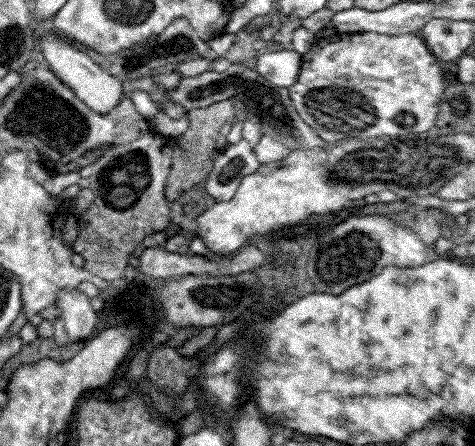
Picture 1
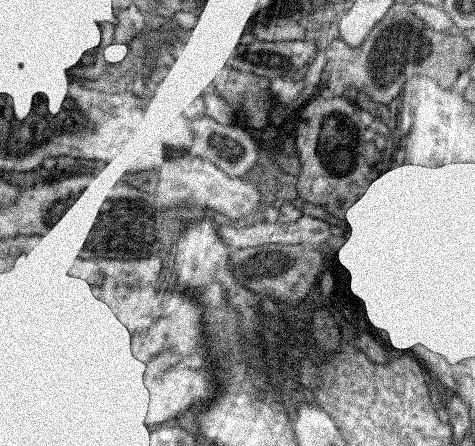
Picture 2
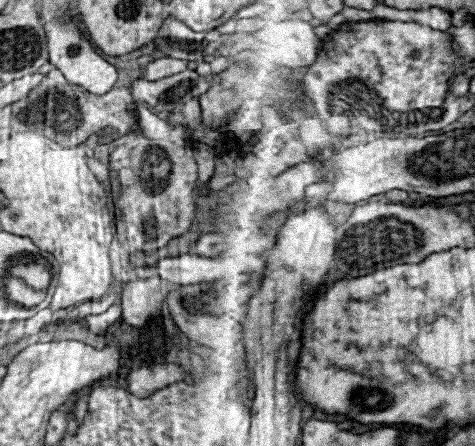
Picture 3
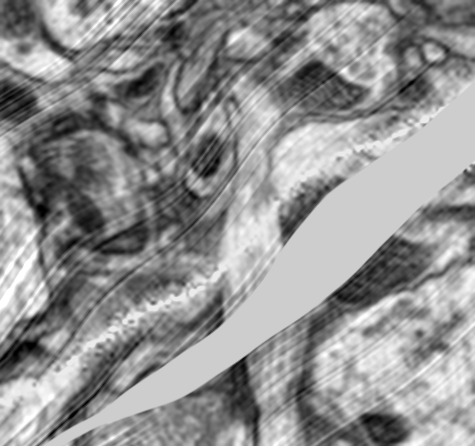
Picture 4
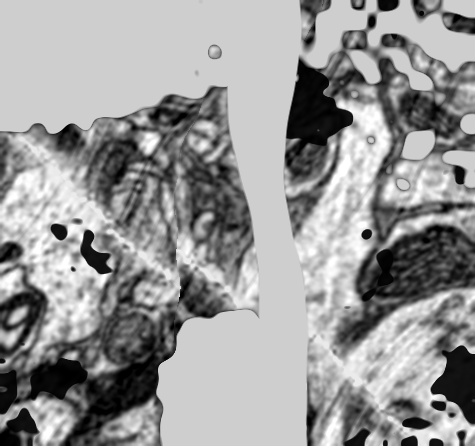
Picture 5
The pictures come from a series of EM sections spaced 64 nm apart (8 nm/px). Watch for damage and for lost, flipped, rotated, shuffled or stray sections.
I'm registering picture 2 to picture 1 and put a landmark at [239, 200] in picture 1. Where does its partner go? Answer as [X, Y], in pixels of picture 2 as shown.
[222, 181]

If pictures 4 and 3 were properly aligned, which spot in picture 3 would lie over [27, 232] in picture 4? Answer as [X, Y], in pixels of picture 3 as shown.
[101, 235]

